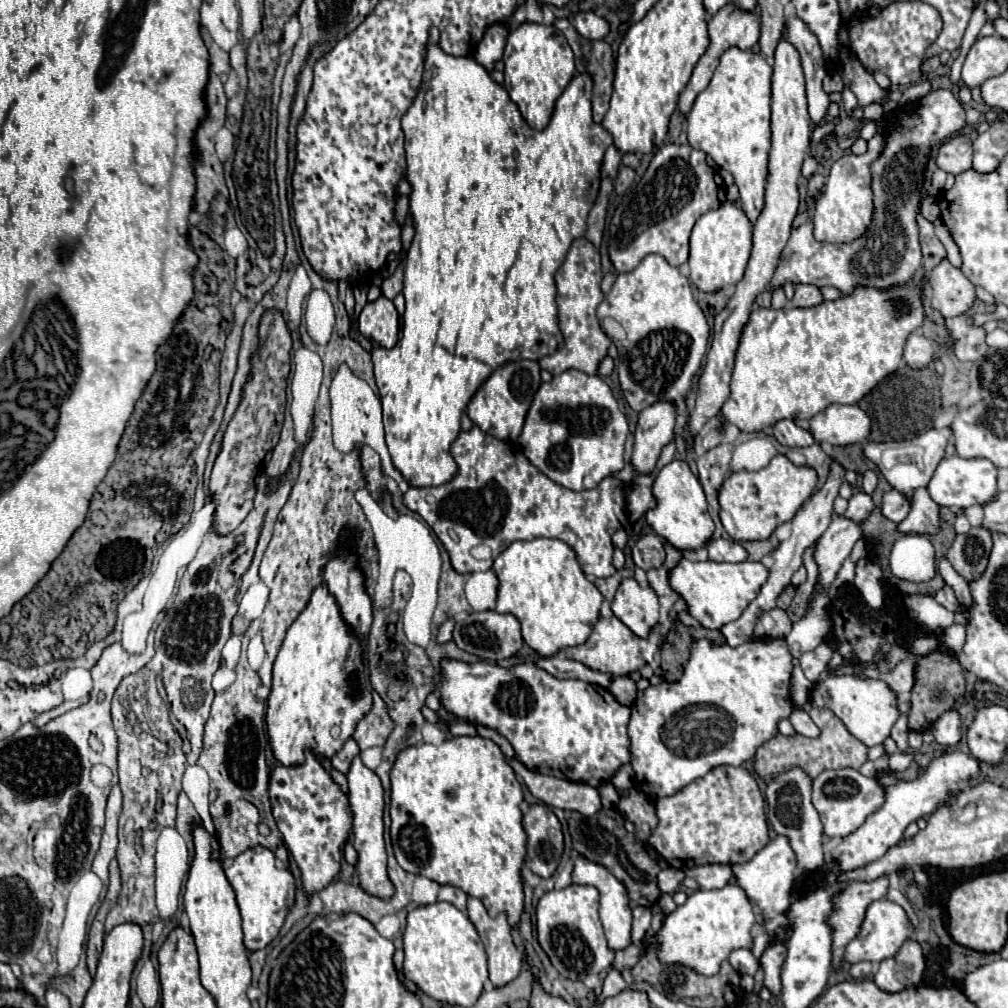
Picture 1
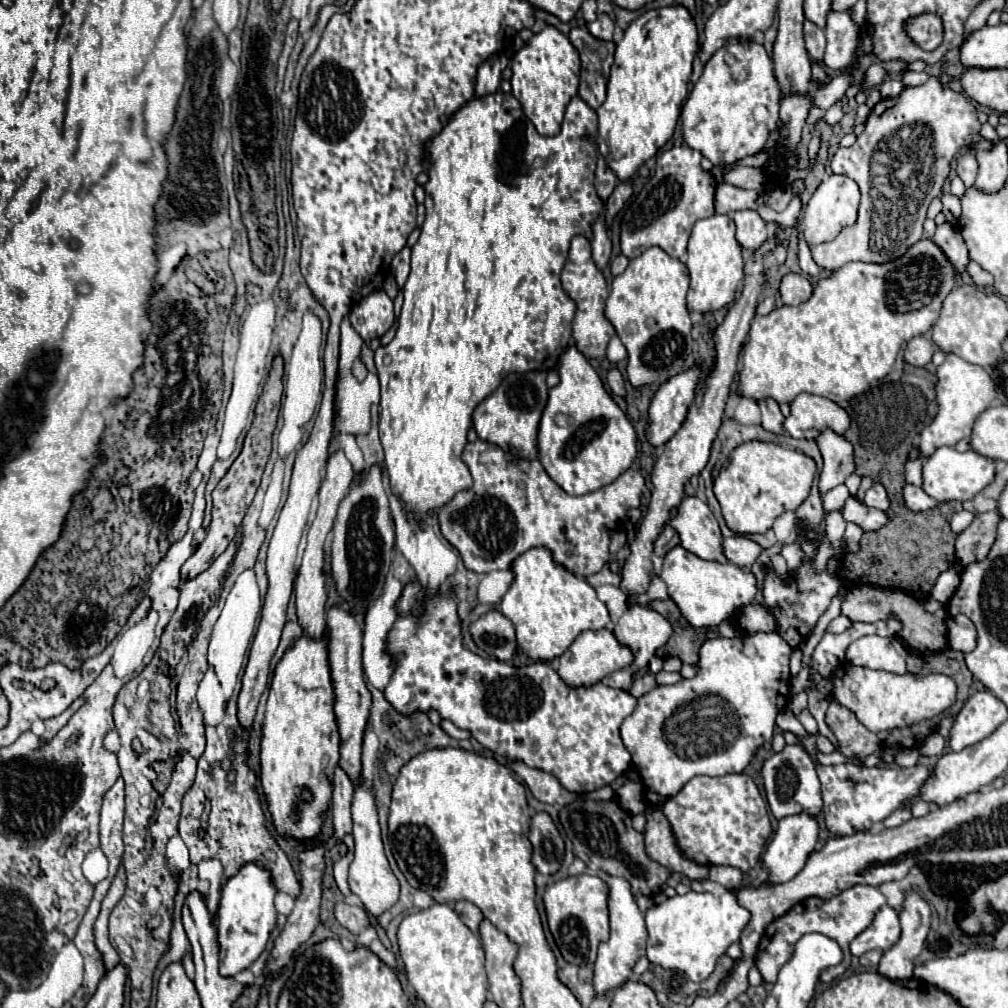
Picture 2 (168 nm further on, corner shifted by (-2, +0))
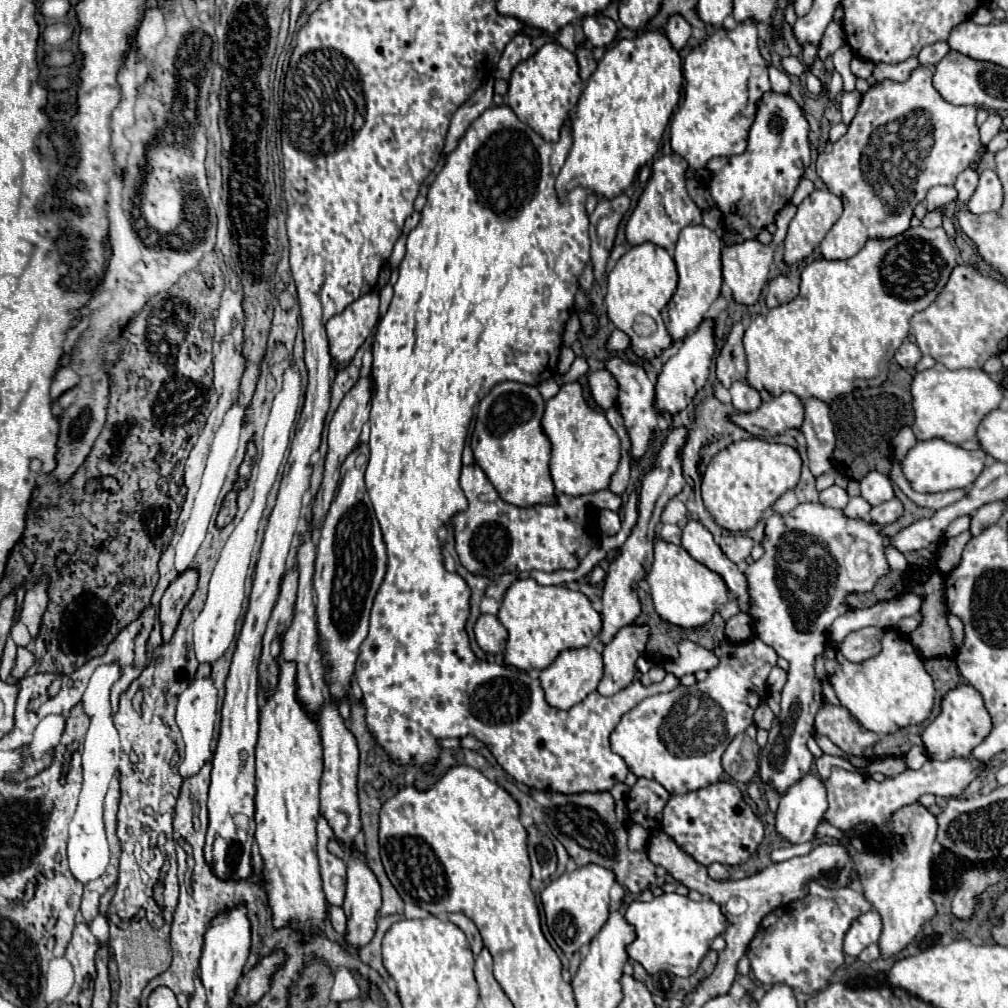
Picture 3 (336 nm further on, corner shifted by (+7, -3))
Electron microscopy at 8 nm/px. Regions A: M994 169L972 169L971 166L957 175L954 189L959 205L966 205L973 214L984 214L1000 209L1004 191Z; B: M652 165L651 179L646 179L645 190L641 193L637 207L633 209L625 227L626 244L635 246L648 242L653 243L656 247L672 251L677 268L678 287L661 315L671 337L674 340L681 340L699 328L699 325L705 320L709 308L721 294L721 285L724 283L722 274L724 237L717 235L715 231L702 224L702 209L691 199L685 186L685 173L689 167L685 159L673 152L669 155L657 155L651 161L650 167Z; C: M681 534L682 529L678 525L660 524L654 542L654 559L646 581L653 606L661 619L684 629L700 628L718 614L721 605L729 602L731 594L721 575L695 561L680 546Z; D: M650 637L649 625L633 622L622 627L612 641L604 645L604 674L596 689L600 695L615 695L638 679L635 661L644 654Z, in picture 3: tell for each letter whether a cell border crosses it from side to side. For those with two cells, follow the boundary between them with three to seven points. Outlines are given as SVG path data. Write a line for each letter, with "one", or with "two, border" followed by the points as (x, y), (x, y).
A: two, border (979, 170), (976, 186), (966, 204)
B: two, border (701, 224), (688, 224), (685, 226), (679, 232), (672, 251)
C: two, border (656, 537), (668, 542), (679, 545)
D: one

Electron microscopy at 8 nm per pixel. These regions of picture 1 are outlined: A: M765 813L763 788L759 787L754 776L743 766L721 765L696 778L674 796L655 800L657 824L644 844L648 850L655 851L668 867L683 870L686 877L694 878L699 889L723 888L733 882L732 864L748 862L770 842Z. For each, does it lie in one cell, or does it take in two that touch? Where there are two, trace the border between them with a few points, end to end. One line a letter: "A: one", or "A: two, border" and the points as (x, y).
A: two, border (730, 865), (714, 862), (688, 866), (683, 870)

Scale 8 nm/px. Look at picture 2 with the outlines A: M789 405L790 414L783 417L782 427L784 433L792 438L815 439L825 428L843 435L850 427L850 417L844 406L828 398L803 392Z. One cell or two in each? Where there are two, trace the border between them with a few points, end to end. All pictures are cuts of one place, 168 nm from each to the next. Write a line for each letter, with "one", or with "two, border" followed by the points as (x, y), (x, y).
A: one

